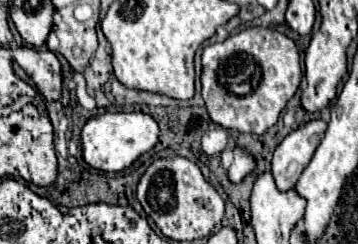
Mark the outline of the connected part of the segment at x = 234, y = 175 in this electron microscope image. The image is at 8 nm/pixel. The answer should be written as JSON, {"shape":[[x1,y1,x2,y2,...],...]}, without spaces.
{"shape":[[236,146,232,152,234,152,234,162,232,162,232,166,226,170,226,172,228,172,228,180,234,182,234,184,240,184,246,176,250,176,250,174,254,172,254,168,256,168,256,158,250,156,250,154,248,154,244,148,240,148,240,146]]}

